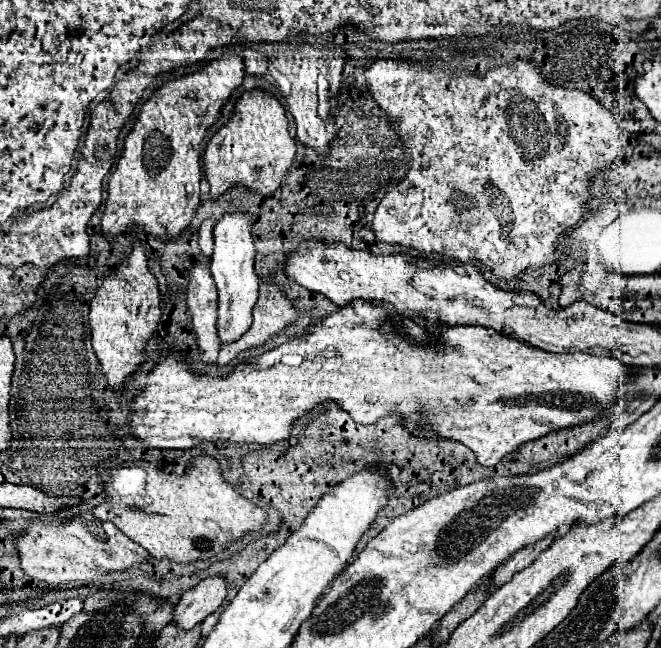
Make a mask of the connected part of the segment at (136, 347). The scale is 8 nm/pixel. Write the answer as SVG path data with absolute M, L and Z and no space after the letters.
M136 240L136 254L116 268L112 276L104 280L90 304L90 328L92 328L92 346L100 360L100 370L106 376L108 386L114 392L120 392L126 378L140 370L146 362L144 346L152 338L160 322L160 292L158 282L148 270L148 260L144 256L142 242Z

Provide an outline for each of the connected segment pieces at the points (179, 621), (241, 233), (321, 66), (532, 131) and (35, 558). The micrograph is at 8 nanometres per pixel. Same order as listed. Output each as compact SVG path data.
M214 576L202 580L196 588L184 592L180 600L174 604L172 624L180 630L190 630L196 624L204 622L204 618L216 612L226 598L226 582L222 576Z
M228 210L214 228L214 254L212 254L212 278L218 288L218 340L220 346L236 342L252 324L252 308L258 300L258 276L254 272L254 240L252 240L252 216L244 212Z
M302 44L300 48L296 48L292 52L292 56L286 58L276 58L274 66L290 80L292 90L286 96L286 108L288 112L294 116L296 122L296 140L312 150L316 150L318 154L328 154L332 140L336 138L336 126L328 126L320 120L318 116L318 94L316 94L316 78L320 74L326 76L326 80L330 82L330 86L334 88L334 92L338 92L342 88L342 70L344 70L344 62L346 62L346 52L342 52L340 46L330 46L324 50L312 48L310 44Z
M380 60L366 70L366 78L370 84L372 98L390 116L390 126L394 130L400 130L400 138L404 140L404 152L410 156L410 170L406 178L382 198L382 202L374 212L372 232L378 242L402 244L406 248L414 248L424 254L440 254L444 260L454 258L454 262L460 264L480 260L488 270L494 272L494 276L498 276L508 284L514 282L528 268L542 268L562 260L562 254L556 250L556 242L562 238L562 234L568 228L576 226L580 218L588 212L588 200L592 198L590 180L598 172L614 166L622 154L622 128L612 112L608 112L598 100L594 100L586 92L552 90L550 84L542 78L542 72L526 60L516 60L514 64L490 70L484 78L478 76L476 72L462 72L452 76L448 74L448 66L422 66L416 62Z
M52 516L52 520L32 522L30 530L16 538L16 548L20 552L24 572L46 582L50 588L84 588L92 586L104 574L150 564L148 552L124 536L114 524L100 520L90 522L86 518L62 522Z

